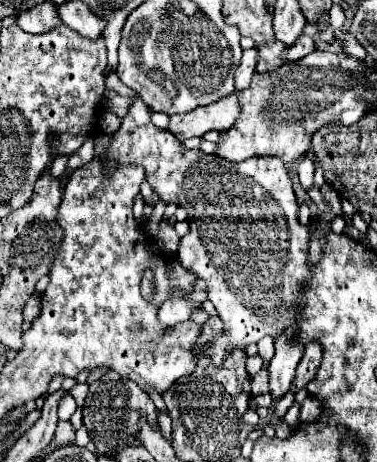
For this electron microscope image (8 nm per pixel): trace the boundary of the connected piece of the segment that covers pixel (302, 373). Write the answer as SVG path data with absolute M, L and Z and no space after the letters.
M310 342L304 350L302 360L298 362L296 376L294 376L294 382L292 382L292 388L290 388L292 392L298 392L298 390L306 388L306 384L314 378L318 366L320 366L320 358L322 358L322 348L316 342Z

